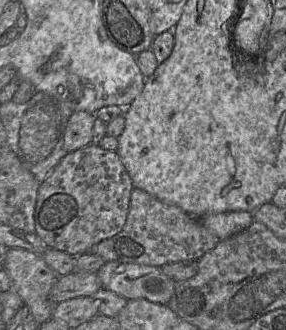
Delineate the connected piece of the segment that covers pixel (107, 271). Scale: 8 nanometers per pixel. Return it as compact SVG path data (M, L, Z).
M106 262L96 274L102 288L127 300L146 299L167 305L175 290L175 281L156 266Z

